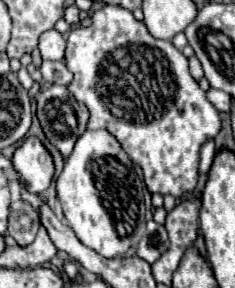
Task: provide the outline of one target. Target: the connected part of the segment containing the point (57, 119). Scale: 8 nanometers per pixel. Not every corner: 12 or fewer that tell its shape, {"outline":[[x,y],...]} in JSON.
{"outline":[[66,86],[36,96],[48,140],[70,156],[90,112]]}

